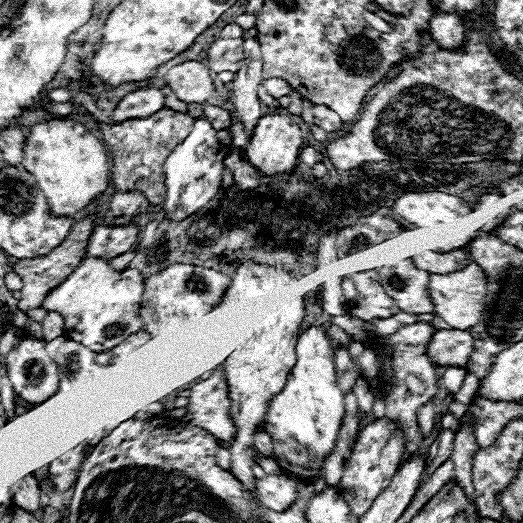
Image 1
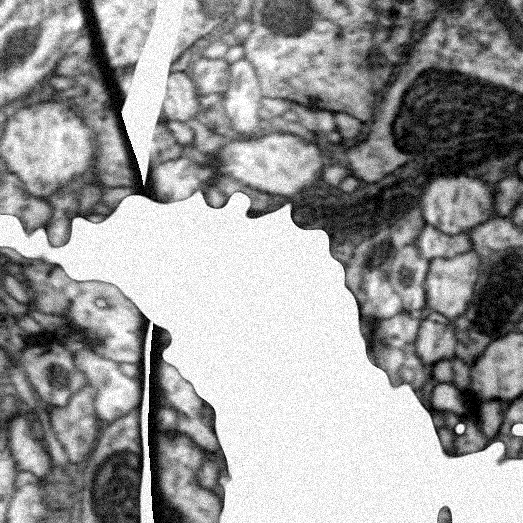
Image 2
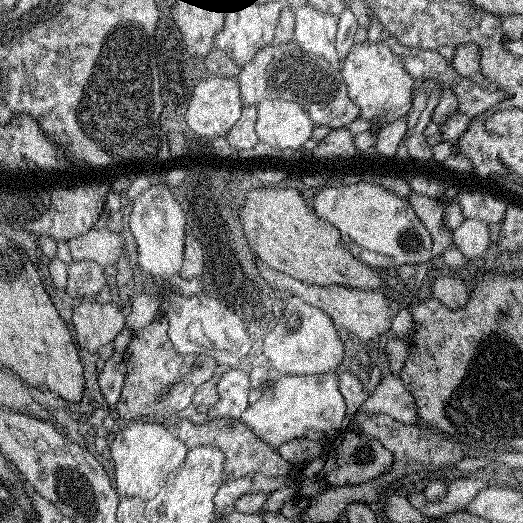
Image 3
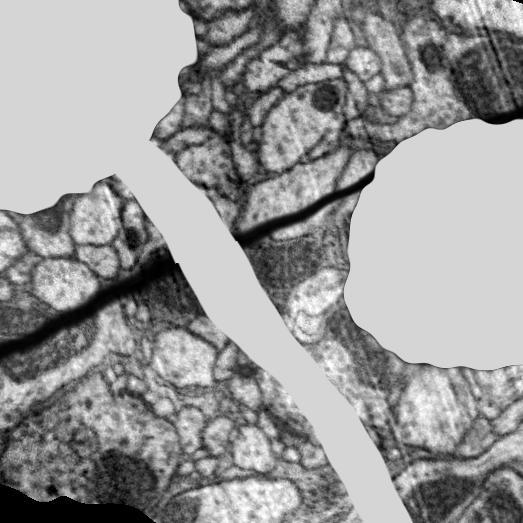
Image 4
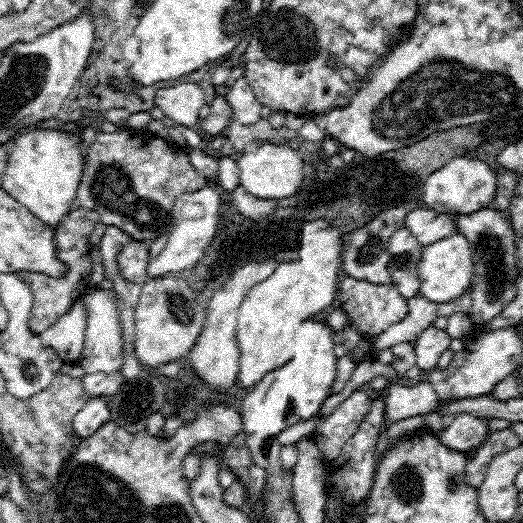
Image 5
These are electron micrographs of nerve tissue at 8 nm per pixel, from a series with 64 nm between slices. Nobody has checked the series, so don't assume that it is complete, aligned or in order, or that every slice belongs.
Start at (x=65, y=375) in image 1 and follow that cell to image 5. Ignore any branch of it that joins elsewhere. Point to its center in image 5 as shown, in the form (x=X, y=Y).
(x=91, y=419)

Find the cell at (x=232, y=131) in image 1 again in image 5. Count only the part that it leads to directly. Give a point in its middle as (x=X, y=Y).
(x=274, y=172)

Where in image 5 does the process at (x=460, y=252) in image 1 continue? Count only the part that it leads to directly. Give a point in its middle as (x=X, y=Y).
(x=429, y=225)

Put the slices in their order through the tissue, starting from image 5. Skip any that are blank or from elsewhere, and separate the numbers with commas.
5, 4, 3, 2, 1

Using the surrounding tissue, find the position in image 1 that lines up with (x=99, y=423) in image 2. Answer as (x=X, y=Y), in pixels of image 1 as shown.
(x=87, y=449)

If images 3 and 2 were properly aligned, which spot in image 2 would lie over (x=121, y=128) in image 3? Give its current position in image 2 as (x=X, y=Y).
(x=422, y=111)

